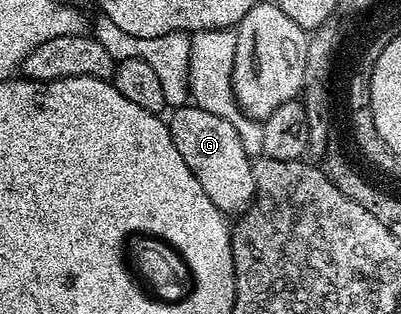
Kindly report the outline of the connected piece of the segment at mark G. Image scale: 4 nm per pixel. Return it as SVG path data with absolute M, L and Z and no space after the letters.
M186 104L176 107L168 117L168 128L170 137L173 138L173 144L181 153L186 166L192 170L193 176L197 178L197 182L201 183L201 188L205 194L209 195L210 200L215 206L221 209L224 214L241 214L250 207L255 198L257 182L254 174L254 163L247 152L248 147L244 144L243 139L237 134L236 128L231 122L226 122L217 114L212 114L207 110L201 110L194 104Z

